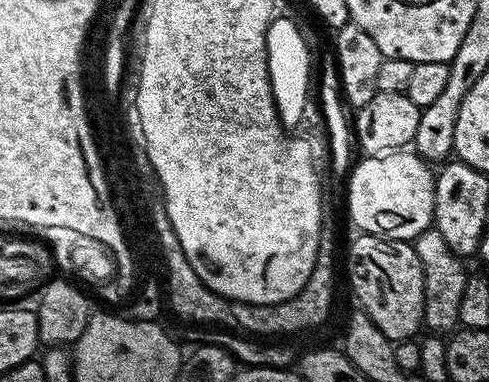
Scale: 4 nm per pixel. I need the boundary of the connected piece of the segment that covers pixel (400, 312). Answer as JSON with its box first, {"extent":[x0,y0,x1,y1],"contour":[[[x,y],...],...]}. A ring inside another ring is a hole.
{"extent":[347,233,425,343],"contour":[[[372,233],[356,236],[351,250],[347,253],[347,277],[351,280],[351,289],[360,301],[362,312],[373,319],[382,333],[392,343],[414,338],[415,332],[423,325],[423,304],[425,303],[425,279],[421,259],[417,259],[417,251],[410,241],[391,241],[388,237],[374,237]]]}

